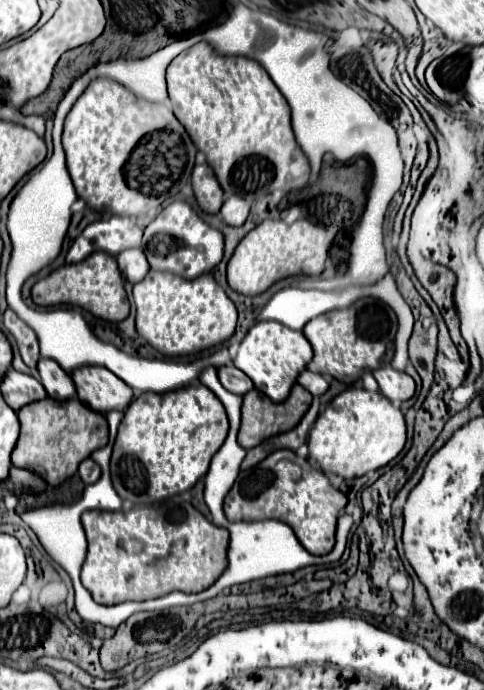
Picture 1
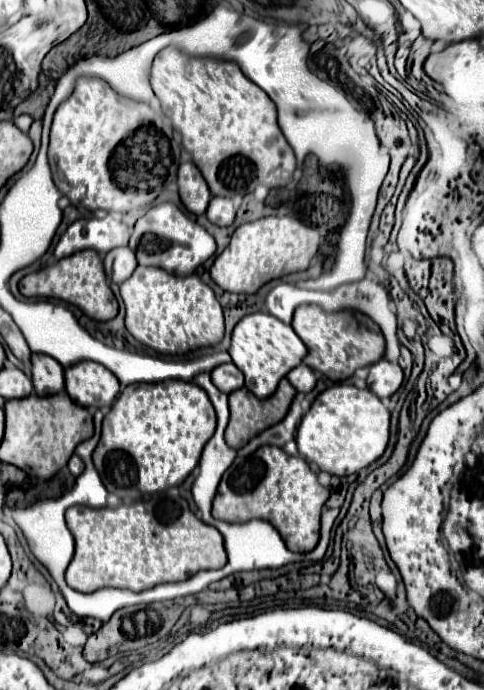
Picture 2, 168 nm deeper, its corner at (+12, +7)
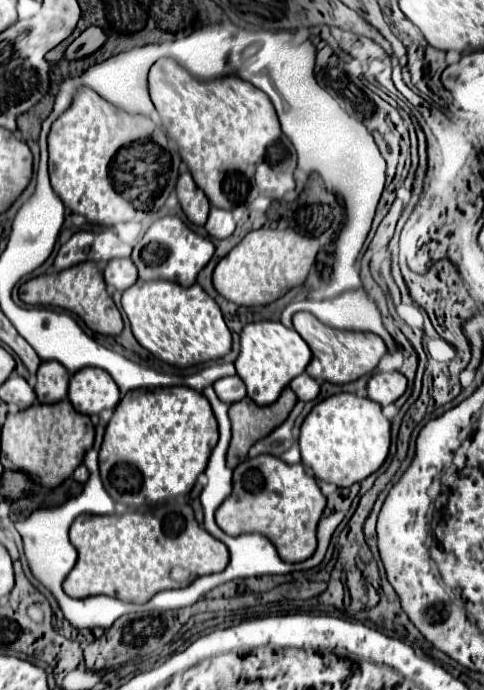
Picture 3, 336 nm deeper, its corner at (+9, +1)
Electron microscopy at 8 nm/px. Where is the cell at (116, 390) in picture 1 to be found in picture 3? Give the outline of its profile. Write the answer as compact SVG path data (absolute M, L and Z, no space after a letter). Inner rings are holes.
M85 367L71 377L69 399L83 415L115 409L119 403L119 389L109 373L95 367Z

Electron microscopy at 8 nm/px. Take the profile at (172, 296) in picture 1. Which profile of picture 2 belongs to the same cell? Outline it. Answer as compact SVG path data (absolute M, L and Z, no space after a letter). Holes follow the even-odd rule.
M138 267L132 273L132 277L120 285L120 295L124 297L126 305L126 329L134 335L136 341L152 347L162 355L184 355L198 347L216 345L224 337L222 307L214 291L206 283L202 283L202 279L196 273L182 277L182 275L172 275L160 267Z

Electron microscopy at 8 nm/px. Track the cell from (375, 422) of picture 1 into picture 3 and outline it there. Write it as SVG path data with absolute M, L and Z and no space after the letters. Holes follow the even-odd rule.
M339 393L317 403L303 419L299 429L301 463L313 471L321 481L337 487L351 487L375 473L389 453L389 419L381 413L381 405L357 397L353 393Z

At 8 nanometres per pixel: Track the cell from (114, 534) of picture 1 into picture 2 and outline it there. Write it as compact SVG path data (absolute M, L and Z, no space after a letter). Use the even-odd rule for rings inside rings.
M154 493L142 501L120 507L70 507L66 523L76 541L76 553L66 569L66 583L80 593L104 587L142 591L160 583L186 581L198 571L226 565L222 535L204 525L182 497Z

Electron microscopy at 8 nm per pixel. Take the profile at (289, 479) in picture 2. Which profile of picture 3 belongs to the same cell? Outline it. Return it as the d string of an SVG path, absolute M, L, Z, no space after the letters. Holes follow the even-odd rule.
M259 455L233 471L233 493L215 511L215 519L227 535L263 533L285 563L299 563L309 559L317 547L315 529L325 503L317 481L301 463L287 465L279 457Z

